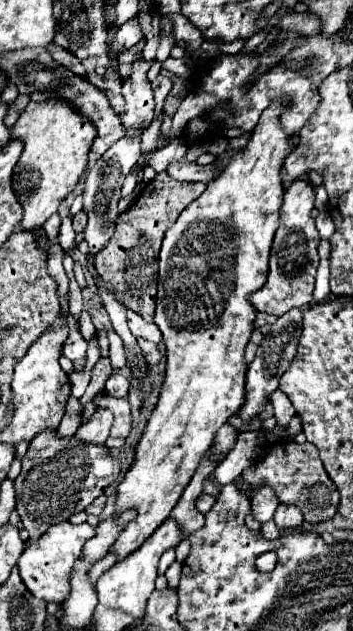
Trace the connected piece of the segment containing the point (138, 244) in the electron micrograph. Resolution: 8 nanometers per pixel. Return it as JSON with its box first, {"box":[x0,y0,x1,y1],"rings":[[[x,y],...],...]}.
{"box":[94,172,204,322],"rings":[[[160,172],[150,184],[144,186],[132,206],[118,216],[116,232],[110,244],[96,254],[94,266],[102,280],[116,286],[120,302],[138,312],[146,322],[154,318],[154,298],[158,282],[158,252],[164,232],[176,222],[180,212],[204,192],[200,182],[176,182],[166,172]]]}

